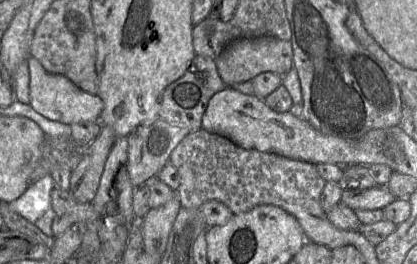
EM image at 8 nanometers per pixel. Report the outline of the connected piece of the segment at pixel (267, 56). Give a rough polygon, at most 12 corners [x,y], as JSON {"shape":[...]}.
{"shape":[[290,40],[230,42],[215,59],[231,87],[293,66]]}

